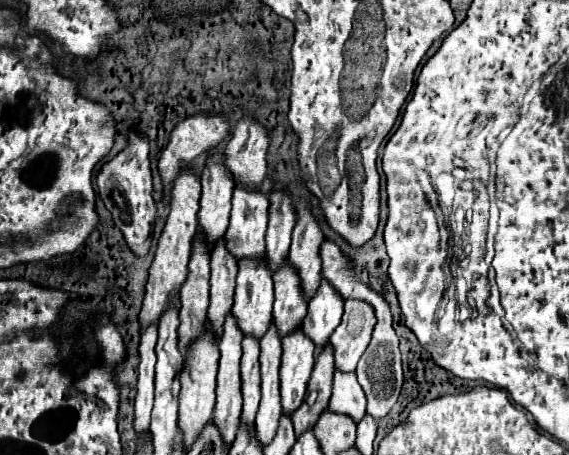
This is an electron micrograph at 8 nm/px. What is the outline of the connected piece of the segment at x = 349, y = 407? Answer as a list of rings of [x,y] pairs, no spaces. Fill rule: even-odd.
[[[335,371],[333,379],[333,395],[329,401],[329,409],[335,413],[345,413],[351,415],[355,421],[359,421],[365,415],[365,393],[357,381],[355,371]]]

